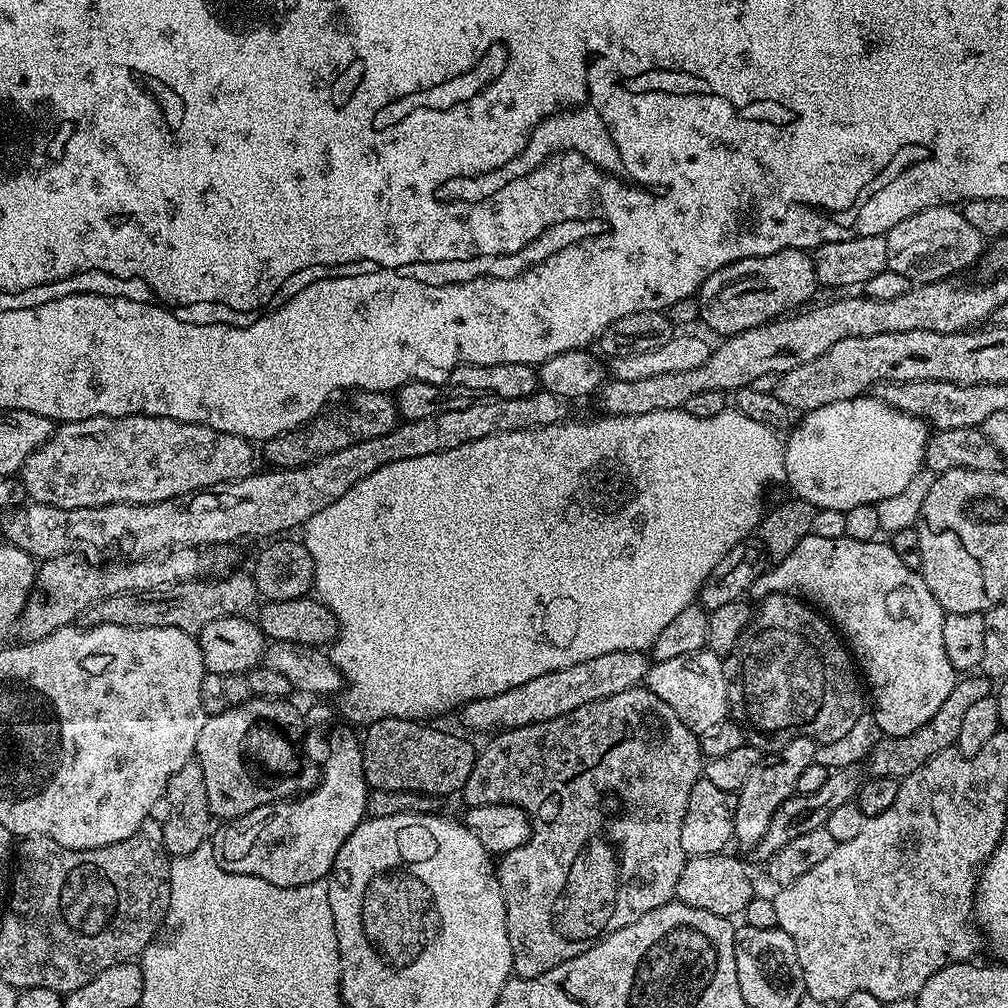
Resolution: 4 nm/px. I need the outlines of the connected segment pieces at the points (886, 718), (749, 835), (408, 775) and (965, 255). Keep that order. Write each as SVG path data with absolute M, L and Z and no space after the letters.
M810 534L802 538L802 542L786 554L786 558L775 561L758 577L748 587L747 595L763 598L773 592L781 592L797 598L812 596L811 603L837 629L843 632L844 628L847 647L870 689L871 703L872 700L876 703L874 715L881 733L884 736L905 736L938 714L942 702L950 698L950 690L954 690L958 682L958 673L950 658L946 658L946 646L942 642L944 607L937 602L934 594L930 594L919 571L906 566L906 562L894 554L891 543L884 541L883 544L882 541L877 538L858 542L849 536L818 538Z
M803 736L794 738L785 748L765 755L754 770L750 770L750 778L740 787L736 798L736 817L734 818L734 840L738 845L755 846L766 834L778 806L791 796L797 795L798 778L806 771L806 766L816 763L816 741Z
M382 718L367 725L365 732L368 733L362 736L362 751L369 789L421 792L437 798L463 793L466 778L470 778L470 770L474 770L477 745L430 725L402 718Z
M952 206L943 208L927 208L894 226L886 233L886 258L888 268L894 270L894 274L902 274L913 285L929 284L955 277L955 272L960 272L979 261L986 251L986 238L966 222L963 211Z

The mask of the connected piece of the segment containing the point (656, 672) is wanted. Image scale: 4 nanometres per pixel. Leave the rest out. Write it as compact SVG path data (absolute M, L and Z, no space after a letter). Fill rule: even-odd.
M713 652L682 654L678 658L655 661L648 669L646 686L693 732L699 733L718 722L729 719L728 678L724 674L724 660Z

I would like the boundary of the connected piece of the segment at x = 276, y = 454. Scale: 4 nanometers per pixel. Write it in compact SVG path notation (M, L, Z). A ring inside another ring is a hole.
M360 390L353 396L356 397L349 404L344 404L333 412L325 410L314 419L306 421L301 428L263 441L263 459L265 456L272 468L301 468L318 462L318 458L326 458L326 454L338 454L338 450L346 450L346 446L366 442L366 438L378 438L382 434L390 434L390 430L396 428L398 423L396 401L389 393Z

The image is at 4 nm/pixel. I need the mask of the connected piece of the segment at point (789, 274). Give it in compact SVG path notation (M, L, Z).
M787 248L778 250L778 254L742 258L706 278L698 293L699 323L717 332L717 337L737 336L740 332L766 324L807 305L807 300L816 291L818 285L814 262L803 248Z

